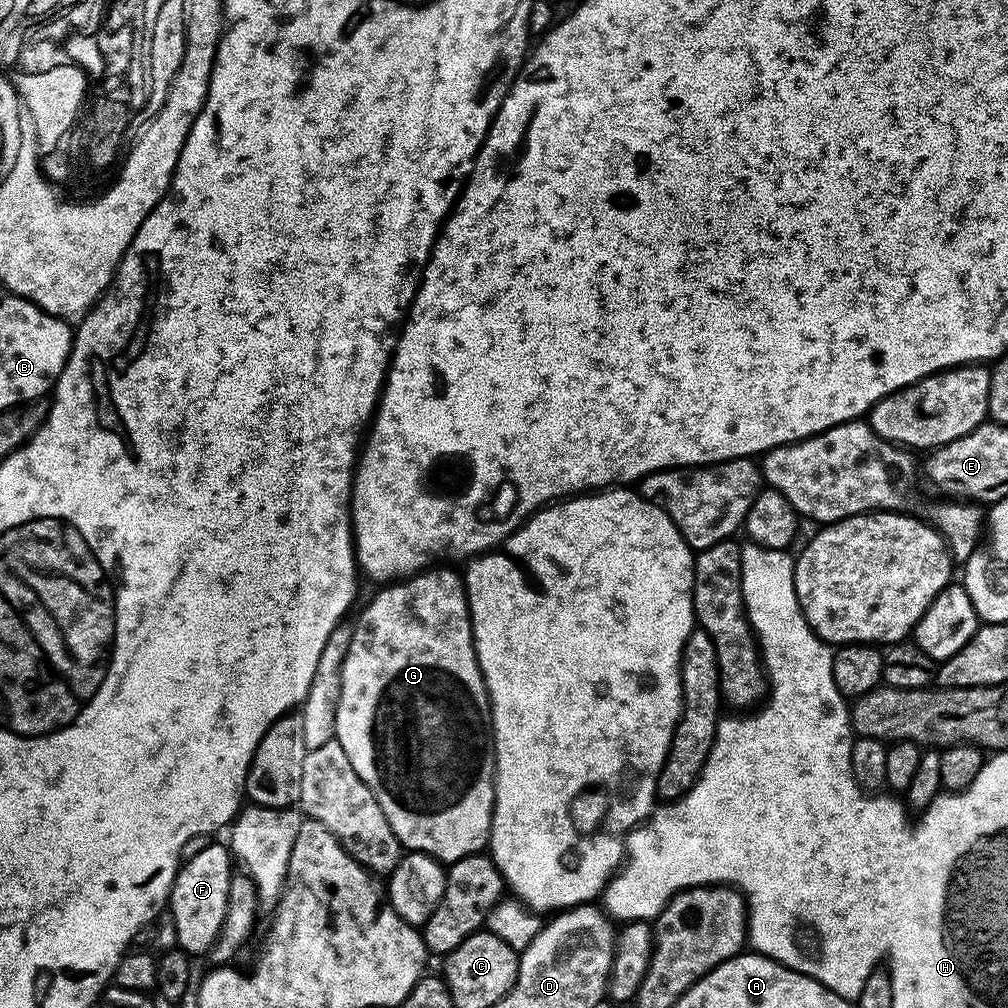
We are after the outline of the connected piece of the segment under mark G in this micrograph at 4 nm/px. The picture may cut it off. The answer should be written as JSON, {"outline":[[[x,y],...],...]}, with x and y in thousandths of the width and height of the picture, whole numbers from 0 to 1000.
{"outline":[[[429,562],[424,565],[410,569],[396,577],[386,578],[361,604],[357,612],[351,615],[347,645],[339,661],[339,688],[335,692],[333,709],[333,729],[331,733],[343,744],[347,760],[367,780],[383,815],[391,823],[402,842],[422,845],[438,855],[457,853],[473,848],[483,838],[484,828],[488,826],[488,801],[492,791],[492,745],[488,739],[488,699],[484,696],[484,683],[480,679],[480,670],[472,652],[472,638],[468,632],[468,610],[464,608],[464,588],[460,585],[457,568],[447,567],[444,562]]]}

